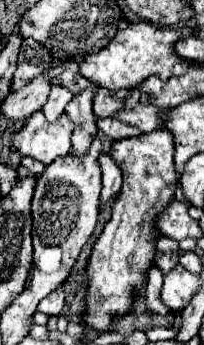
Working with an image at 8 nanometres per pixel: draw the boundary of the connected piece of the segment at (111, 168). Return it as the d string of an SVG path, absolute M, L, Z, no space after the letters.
M107 153L99 155L99 167L103 173L103 191L101 191L99 209L103 211L107 207L107 203L121 191L123 181L121 181L121 169L117 167L117 163Z

